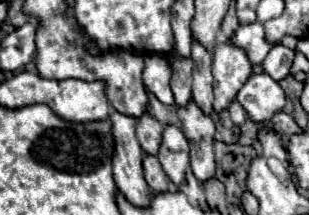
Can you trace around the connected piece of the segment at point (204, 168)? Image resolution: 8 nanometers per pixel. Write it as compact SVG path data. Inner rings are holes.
M192 99L184 105L184 107L178 107L178 119L180 119L180 125L182 125L182 131L190 143L190 165L192 165L192 171L198 179L210 179L214 177L214 151L212 151L212 145L214 145L214 133L216 133L216 127L214 127L214 121L212 117L208 117Z

